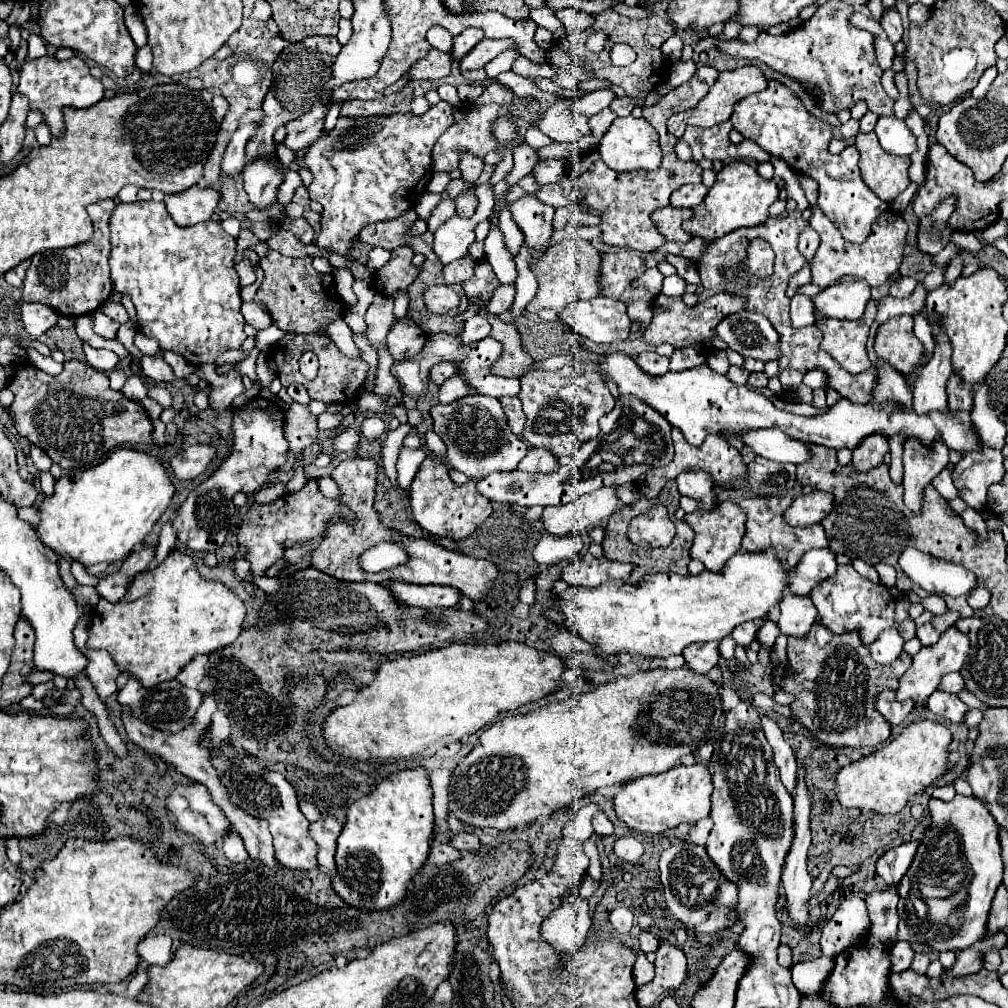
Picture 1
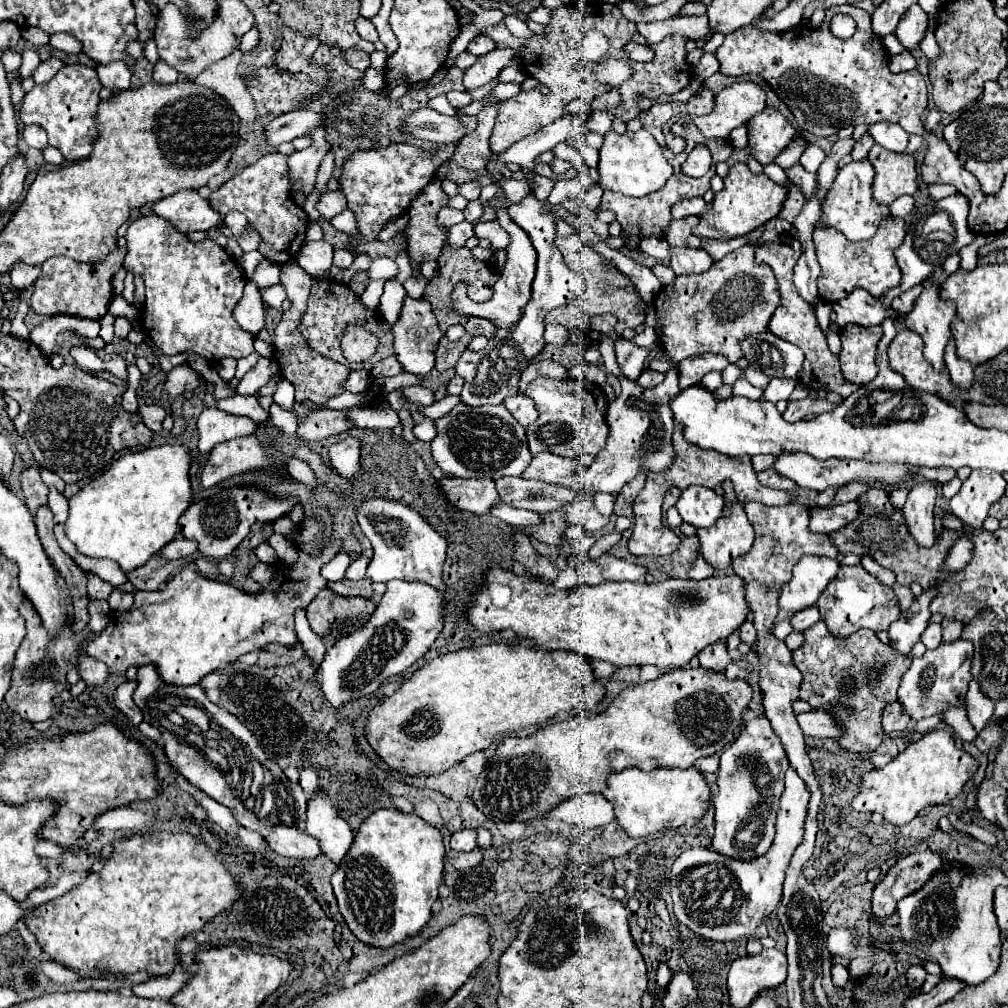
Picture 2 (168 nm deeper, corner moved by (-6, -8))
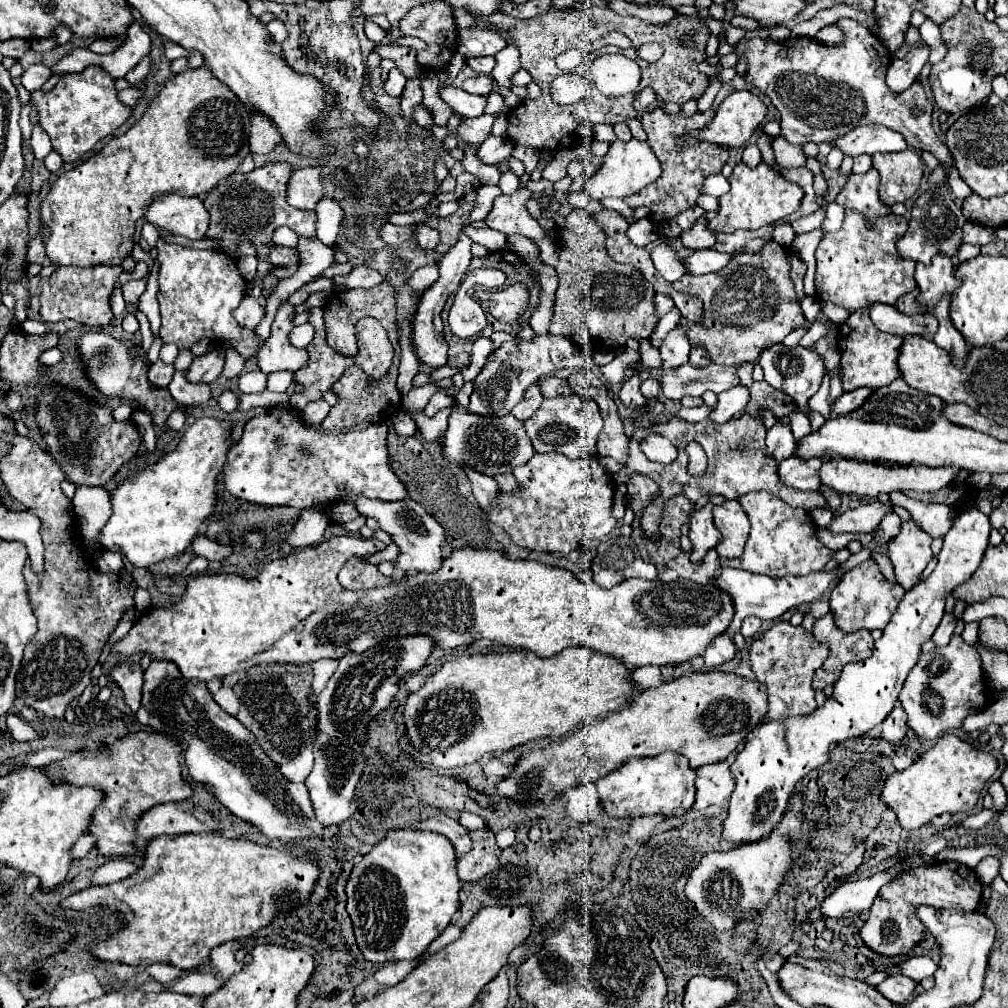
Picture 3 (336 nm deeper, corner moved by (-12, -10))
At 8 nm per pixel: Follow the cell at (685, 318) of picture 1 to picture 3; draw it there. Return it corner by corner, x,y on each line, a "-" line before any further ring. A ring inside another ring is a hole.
772,240
766,242
762,252
758,252
758,254
734,256
734,260
718,272
710,272
710,274
702,274
702,276
684,274
680,280
674,282
674,288
678,292
698,296
704,302
702,324
692,324
692,322
686,322
684,318
682,318
682,324
688,326
690,344
704,346
716,364
738,366
740,362
746,362
746,360
754,362
758,358
760,350
782,342
792,330
812,326
804,318
800,304
796,304
796,292
794,292
794,284
790,280
790,262
786,260
786,248

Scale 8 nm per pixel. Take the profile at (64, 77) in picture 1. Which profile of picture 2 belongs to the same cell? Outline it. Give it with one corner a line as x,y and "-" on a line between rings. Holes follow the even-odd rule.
84,64
64,66
54,74
52,80
34,86
20,104
20,120
24,124
40,124
48,132
48,144
58,148
68,162
82,160
90,154
92,142
96,138
96,108
100,104
98,92
102,84
96,70

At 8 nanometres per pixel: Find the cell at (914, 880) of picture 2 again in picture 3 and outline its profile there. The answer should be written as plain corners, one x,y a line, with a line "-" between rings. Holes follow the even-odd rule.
942,860
922,868
912,868
900,878
884,884
870,908
870,916
860,930
864,944
880,956
902,956
918,946
926,936
926,926
918,920
916,908
930,906
934,910
954,910
962,908
964,912
976,910
982,896
982,882
976,872
960,862

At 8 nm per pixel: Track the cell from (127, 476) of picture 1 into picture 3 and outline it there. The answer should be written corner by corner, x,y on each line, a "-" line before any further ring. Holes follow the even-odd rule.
196,420
174,452
130,474
112,490
112,516
102,530
102,546
124,554
138,568
148,568
184,552
196,538
200,524
214,514
216,480
226,462
232,426
232,420

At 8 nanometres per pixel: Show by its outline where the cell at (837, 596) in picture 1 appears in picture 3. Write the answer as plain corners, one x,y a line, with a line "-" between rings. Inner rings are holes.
866,560
860,566
846,572
846,576
842,576
838,586
830,594
830,610
834,614
836,626
842,632
856,632
862,628
882,630
888,624
890,616
896,612
896,606
902,600
902,596
904,590
898,584
886,580
874,560

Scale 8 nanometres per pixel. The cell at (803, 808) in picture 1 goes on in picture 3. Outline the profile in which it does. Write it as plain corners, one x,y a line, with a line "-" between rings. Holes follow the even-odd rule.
778,622
766,630
760,638
750,644
750,666
758,682
768,688
768,718
784,720
788,716
806,716
816,710
812,676
820,664
828,658
828,648
822,642
816,642
812,632
804,626
792,626
788,622

